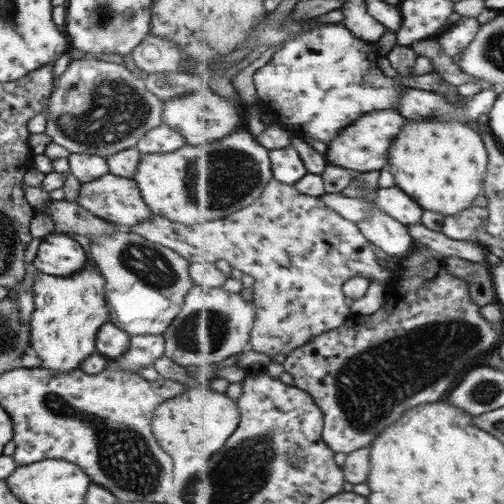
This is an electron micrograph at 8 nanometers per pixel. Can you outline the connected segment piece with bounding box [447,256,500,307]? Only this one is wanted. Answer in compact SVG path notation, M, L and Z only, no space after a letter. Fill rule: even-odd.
M452 256L447 259L448 268L451 269L451 272L462 277L470 285L476 304L483 307L500 302L498 292L494 290L494 278L491 268L480 266L478 263L472 263L460 257Z

